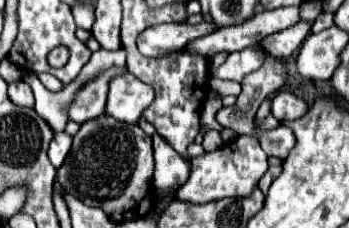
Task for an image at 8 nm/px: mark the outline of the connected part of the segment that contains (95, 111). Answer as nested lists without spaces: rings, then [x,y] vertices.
[[[111,66],[105,72],[101,72],[99,76],[95,76],[93,80],[89,80],[83,88],[79,88],[79,92],[75,94],[75,100],[69,104],[69,110],[67,110],[69,120],[83,124],[87,120],[101,116],[105,112],[109,80],[113,80],[115,76],[121,76],[125,72],[127,72],[125,66]]]

